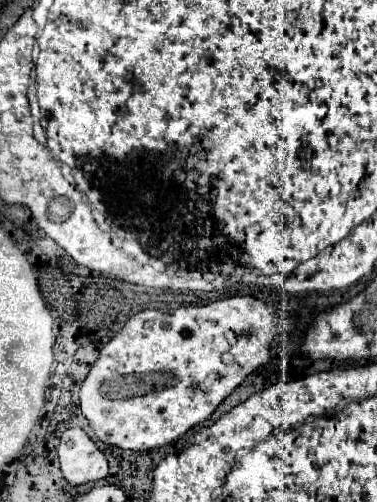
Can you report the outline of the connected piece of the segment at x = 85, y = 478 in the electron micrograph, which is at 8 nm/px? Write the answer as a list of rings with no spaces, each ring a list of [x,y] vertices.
[[[69,428],[59,444],[61,474],[71,486],[81,486],[107,478],[107,458],[95,442],[81,430]]]

